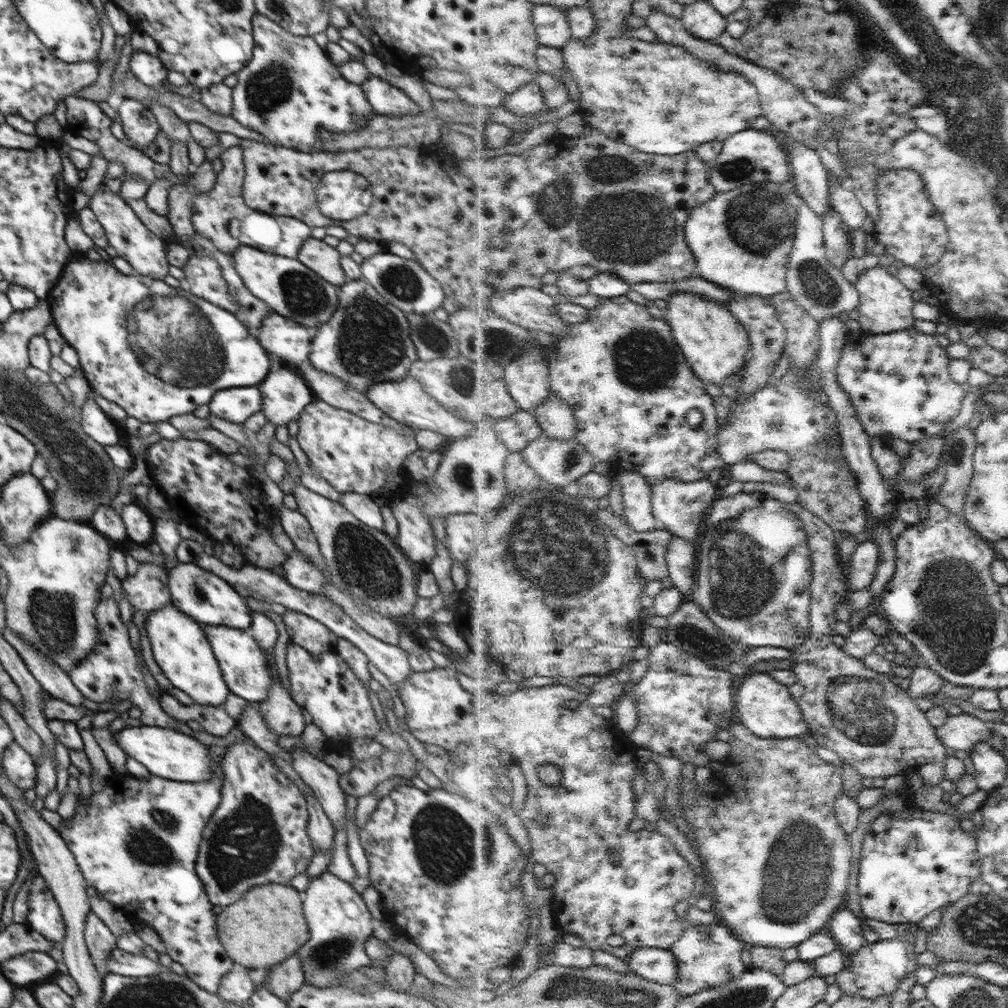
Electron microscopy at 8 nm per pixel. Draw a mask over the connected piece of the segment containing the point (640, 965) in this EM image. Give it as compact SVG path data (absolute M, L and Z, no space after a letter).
M641 948L627 963L634 972L654 982L674 985L680 978L680 961L672 949Z

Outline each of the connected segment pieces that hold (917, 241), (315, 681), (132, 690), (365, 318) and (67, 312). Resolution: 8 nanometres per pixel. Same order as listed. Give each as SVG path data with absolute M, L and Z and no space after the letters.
M913 169L890 170L882 174L879 179L878 199L880 199L883 218L875 233L875 236L880 238L880 242L886 246L888 255L894 255L906 265L918 268L920 272L932 265L937 265L944 256L949 242L948 224L945 222L942 212L933 207L925 186L924 180Z
M290 644L286 654L286 666L290 679L291 698L301 709L307 710L324 738L373 737L380 729L380 721L369 700L368 692L358 676L336 652L320 655L309 654L296 644Z
M114 597L106 598L98 603L95 610L95 618L98 620L99 642L95 650L81 661L69 674L75 688L86 698L96 703L116 701L130 702L132 707L142 710L139 723L146 726L158 726L160 728L179 730L172 716L168 716L161 708L159 698L150 694L148 684L144 680L143 666L145 661L141 652L136 652L131 646L130 636L126 626L122 623L118 603Z
M362 279L346 281L339 286L338 307L330 320L314 330L311 344L312 350L308 356L316 369L346 381L346 384L366 394L368 385L380 380L401 380L408 373L410 364L417 360L416 349L410 338L410 325L405 312L385 301L379 293Z
M72 254L66 266L62 268L58 283L48 294L47 301L51 305L50 312L54 320L56 320L56 328L66 339L66 342L78 352L80 369L83 370L84 376L88 379L92 392L99 394L106 400L110 400L110 402L116 402L118 406L121 406L127 412L127 416L137 418L144 423L168 422L171 416L192 413L198 406L207 405L211 396L220 389L258 386L272 370L270 361L273 357L264 350L264 347L258 343L257 338L234 313L191 294L184 286L176 289L168 286L164 281L153 280L146 276L124 276L113 264L104 260L95 262L82 254Z

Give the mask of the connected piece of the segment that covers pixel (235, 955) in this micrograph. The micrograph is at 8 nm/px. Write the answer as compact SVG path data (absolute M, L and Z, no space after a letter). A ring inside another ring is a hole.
M266 884L252 888L238 902L226 906L217 915L220 942L236 965L244 969L268 969L292 956L310 938L302 916L302 900L290 886ZM260 916L260 922L258 922Z

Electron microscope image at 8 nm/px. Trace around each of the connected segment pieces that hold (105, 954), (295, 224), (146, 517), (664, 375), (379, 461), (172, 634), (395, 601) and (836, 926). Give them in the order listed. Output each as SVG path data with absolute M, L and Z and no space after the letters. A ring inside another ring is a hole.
M92 911L86 917L84 938L94 965L102 975L108 974L108 959L117 946L117 938L108 926Z
M239 146L226 149L221 154L221 159L224 168L217 174L214 188L193 198L191 221L196 233L212 240L212 243L224 253L233 253L238 246L248 245L296 259L304 241L311 237L310 226L296 218L273 216L251 210L242 197L245 180L243 151Z
M132 502L123 506L121 519L125 524L127 536L130 540L141 546L147 546L153 542L154 518L138 502Z
M626 295L603 298L602 306L590 311L590 320L573 324L568 336L546 350L553 392L574 407L579 422L577 438L582 444L604 462L618 462L622 470L640 471L648 477L650 484L666 478L701 481L709 477L714 468L726 472L729 465L722 458L721 447L718 446L721 425L716 401L706 390L705 380L697 375L686 357L668 319L656 318L648 304L639 304ZM694 408L704 414L704 421L696 430L688 424L688 414Z
M314 398L300 413L297 440L302 452L308 456L312 470L324 478L332 488L339 493L356 492L372 496L376 490L386 486L386 478L390 474L401 473L404 482L410 478L404 469L404 460L419 449L418 442L413 434L403 434L402 431L396 430L395 424L396 422L392 422L386 426L384 422L374 423L350 411L336 408L322 399Z
M172 602L146 613L146 632L156 664L172 686L194 700L194 705L220 706L230 690L222 678L218 660L213 654L201 624L184 614Z
M296 478L293 495L300 511L312 526L320 554L330 572L330 582L352 596L360 598L364 606L384 617L398 618L412 613L417 595L417 577L412 562L397 546L393 537L381 530L366 526L340 502L331 501L302 485Z
M845 906L834 916L829 929L847 956L862 952L864 946L870 945L864 935L863 925L864 919Z

